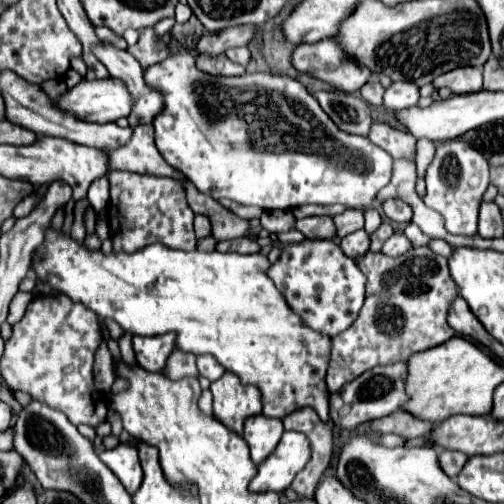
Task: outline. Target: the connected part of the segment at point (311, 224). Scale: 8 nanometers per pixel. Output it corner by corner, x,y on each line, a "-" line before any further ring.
306,217
296,221
296,229
302,231
308,239
334,239
336,225
332,217

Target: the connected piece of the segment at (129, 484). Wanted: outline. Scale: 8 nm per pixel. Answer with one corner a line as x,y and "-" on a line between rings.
120,443
116,449
110,449
110,451
104,449
100,453
100,459
120,479
120,483
126,487
126,491
130,495
136,493
136,489
140,487
140,481
142,481
142,467
140,467
136,449

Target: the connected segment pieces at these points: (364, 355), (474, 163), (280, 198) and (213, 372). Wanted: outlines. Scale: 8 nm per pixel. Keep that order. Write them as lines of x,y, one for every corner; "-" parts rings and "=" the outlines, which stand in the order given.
428,247
410,249
410,253
404,253
400,257
388,257
384,253
372,253
368,251
364,257
356,259
358,269
366,275
366,301
360,309
358,319
340,335
332,339
332,359
326,375
326,383
330,393
336,393
342,389
342,385
356,379
356,375
362,375
368,369
374,369
376,365
388,365
396,361
406,361
412,353
424,351
436,345
446,343
450,337
454,337
454,329
446,323
448,309
452,301
458,295
458,285
448,273
448,259
442,255
436,255
=
444,141
436,143
436,157
426,171
426,197
424,203
444,217
444,227
452,235
476,235
478,207
490,183
488,161
468,143
=
182,51
162,63
150,65
144,71
144,79
148,85
166,93
164,111
154,123
158,151
172,167
180,169
198,191
214,199
226,197
242,205
258,205
264,211
296,209
308,203
340,203
348,209
368,209
376,193
390,183
394,159
368,137
340,131
306,87
292,77
272,73
212,77
198,71
194,57
=
210,353
196,357
196,367
198,367
200,375
204,375
208,381
216,381
216,379
220,379
220,377
224,375
224,371
226,371
226,369
224,369
224,367
222,367

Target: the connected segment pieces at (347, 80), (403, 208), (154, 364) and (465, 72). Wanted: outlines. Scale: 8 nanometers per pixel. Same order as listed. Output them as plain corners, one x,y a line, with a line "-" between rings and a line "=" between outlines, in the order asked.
334,39
298,45
292,53
292,65
296,71
326,81
344,93
358,91
370,77
370,71
354,65
=
388,199
382,205
388,219
392,219
396,225
406,225
412,219
412,207
404,203
402,199
=
162,333
160,337
134,337
134,353
138,365
148,371
160,371
174,349
176,333
=
460,67
454,71
448,71
440,77
436,77
436,81
432,83
436,89
440,87
448,87
452,89
452,93
474,93
482,89
482,69
476,67

